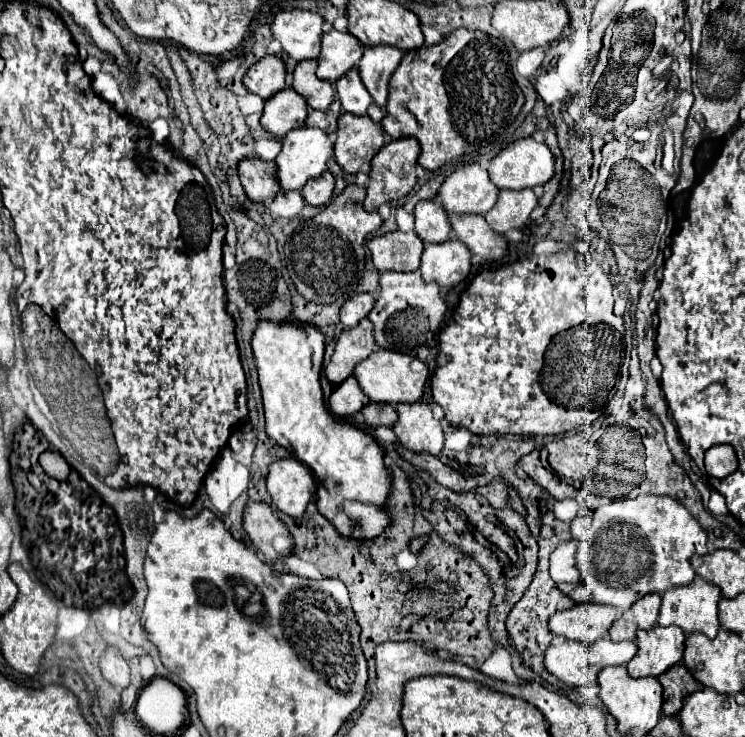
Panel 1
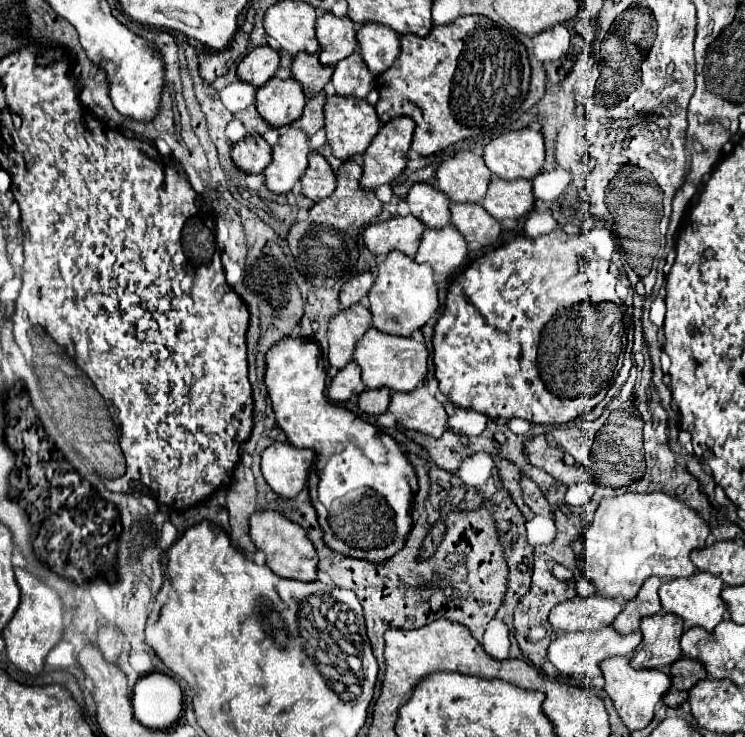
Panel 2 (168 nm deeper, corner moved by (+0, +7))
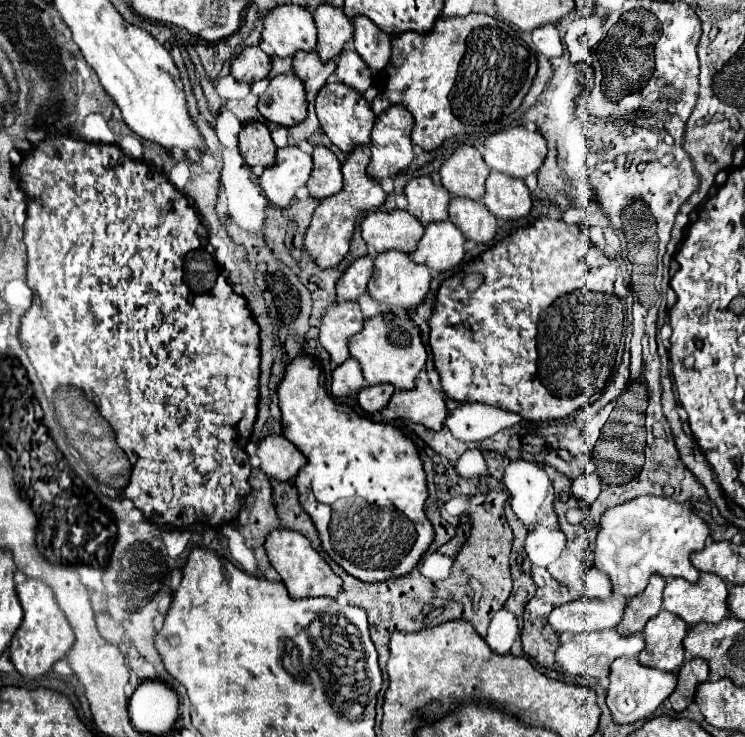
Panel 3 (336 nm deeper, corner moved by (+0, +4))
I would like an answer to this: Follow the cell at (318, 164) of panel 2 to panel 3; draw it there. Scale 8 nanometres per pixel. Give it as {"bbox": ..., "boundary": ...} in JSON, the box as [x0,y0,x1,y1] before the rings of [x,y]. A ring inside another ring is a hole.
{"bbox":[306,146,342,198],"boundary":[[[314,146],[312,152],[314,170],[306,182],[312,198],[328,198],[342,188],[342,172],[340,162],[334,152],[330,152],[326,146]]]}

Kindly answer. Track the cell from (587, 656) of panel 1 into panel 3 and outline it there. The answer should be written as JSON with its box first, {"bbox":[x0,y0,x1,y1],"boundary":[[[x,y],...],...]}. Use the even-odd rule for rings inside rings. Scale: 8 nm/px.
{"bbox":[556,630,644,678],"boundary":[[[600,630],[600,632],[584,632],[574,636],[570,642],[564,642],[558,646],[556,652],[556,664],[574,676],[592,676],[592,678],[602,678],[608,676],[610,664],[620,658],[620,656],[638,656],[640,650],[644,648],[644,636],[634,634],[634,636],[622,636],[616,630]]]}

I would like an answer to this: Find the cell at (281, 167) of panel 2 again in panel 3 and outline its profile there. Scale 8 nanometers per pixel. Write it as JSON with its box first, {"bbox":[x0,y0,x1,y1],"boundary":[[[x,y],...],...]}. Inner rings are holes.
{"bbox":[258,146,312,208],"boundary":[[[286,146],[276,152],[274,166],[264,168],[258,182],[274,206],[286,208],[296,190],[306,184],[310,172],[312,158],[296,146]]]}

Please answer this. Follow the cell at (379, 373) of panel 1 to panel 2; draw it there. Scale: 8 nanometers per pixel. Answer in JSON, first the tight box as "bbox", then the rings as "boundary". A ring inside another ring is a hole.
{"bbox":[354,327,428,391],"boundary":[[[370,327],[366,335],[358,341],[358,347],[354,351],[354,361],[362,369],[362,381],[368,389],[380,389],[388,387],[390,391],[414,391],[418,383],[426,375],[426,361],[428,351],[426,345],[420,341],[414,341],[412,337],[396,337],[396,335],[384,335],[378,329]]]}

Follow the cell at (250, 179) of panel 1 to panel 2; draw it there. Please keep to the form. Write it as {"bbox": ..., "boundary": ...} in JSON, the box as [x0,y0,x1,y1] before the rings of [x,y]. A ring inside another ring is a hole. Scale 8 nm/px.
{"bbox":[232,135,272,173],"boundary":[[[248,135],[234,143],[232,159],[244,173],[264,173],[272,161],[272,149],[260,135]]]}

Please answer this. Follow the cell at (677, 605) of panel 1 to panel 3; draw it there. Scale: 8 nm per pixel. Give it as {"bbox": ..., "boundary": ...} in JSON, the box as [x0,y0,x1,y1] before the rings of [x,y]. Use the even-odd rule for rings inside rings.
{"bbox":[664,574,728,626],"boundary":[[[700,574],[700,580],[690,584],[682,578],[672,578],[664,588],[664,608],[680,616],[688,626],[702,620],[720,622],[728,614],[726,606],[728,584],[714,574]]]}

